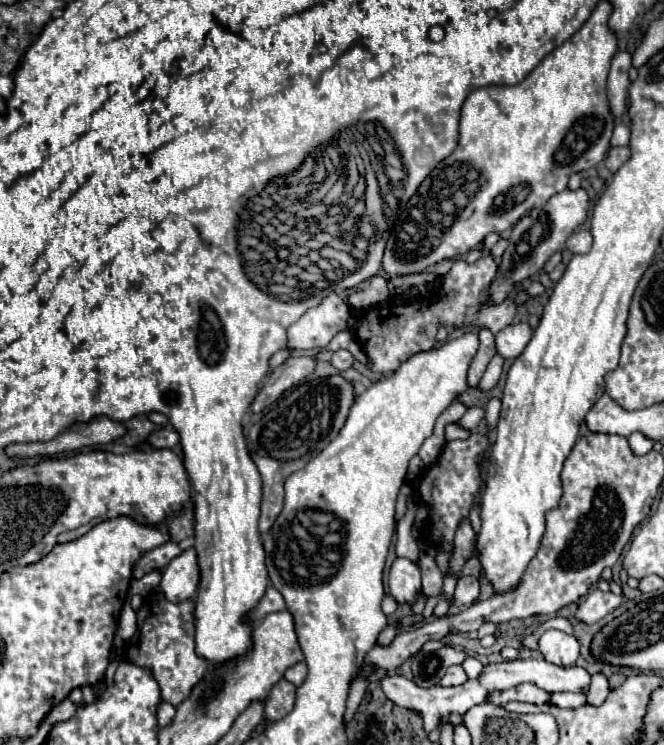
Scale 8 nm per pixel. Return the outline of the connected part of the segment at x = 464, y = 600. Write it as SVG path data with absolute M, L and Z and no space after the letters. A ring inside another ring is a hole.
M461 576L455 586L453 602L455 606L471 606L479 596L479 580L475 576Z

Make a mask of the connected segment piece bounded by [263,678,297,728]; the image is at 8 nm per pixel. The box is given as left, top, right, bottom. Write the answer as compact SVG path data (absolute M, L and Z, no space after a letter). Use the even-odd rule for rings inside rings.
M285 678L275 684L269 698L265 700L265 708L263 708L265 724L263 724L263 728L267 728L269 724L285 718L293 710L293 706L295 706L295 690L297 688L291 682L287 682Z

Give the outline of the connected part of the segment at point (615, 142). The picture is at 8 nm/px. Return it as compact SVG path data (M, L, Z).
M617 124L615 130L613 130L613 138L611 138L611 146L627 146L629 144L629 134L631 134L631 128L629 124Z

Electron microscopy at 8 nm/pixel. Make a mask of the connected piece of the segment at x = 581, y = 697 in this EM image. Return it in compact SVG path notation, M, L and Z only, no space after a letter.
M555 692L551 702L559 708L579 708L585 704L585 692Z

